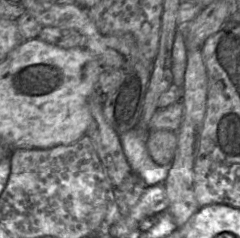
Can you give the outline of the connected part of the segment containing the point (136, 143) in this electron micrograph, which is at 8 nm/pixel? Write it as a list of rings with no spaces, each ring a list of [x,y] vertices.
[[[137,126],[120,135],[121,144],[132,172],[141,177],[147,187],[159,184],[165,186],[172,163],[161,166],[151,158],[146,146],[149,132],[149,127]]]

